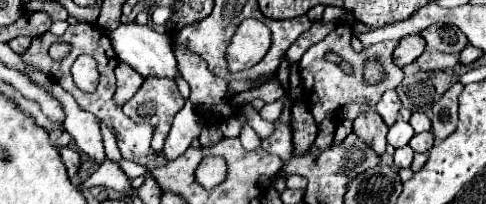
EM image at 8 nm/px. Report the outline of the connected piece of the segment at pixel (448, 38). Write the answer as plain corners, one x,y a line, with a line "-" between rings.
432,24
426,30
422,30
420,36
424,36
428,50
436,52
460,54
460,50
464,50
464,46
468,44
466,34
452,24

